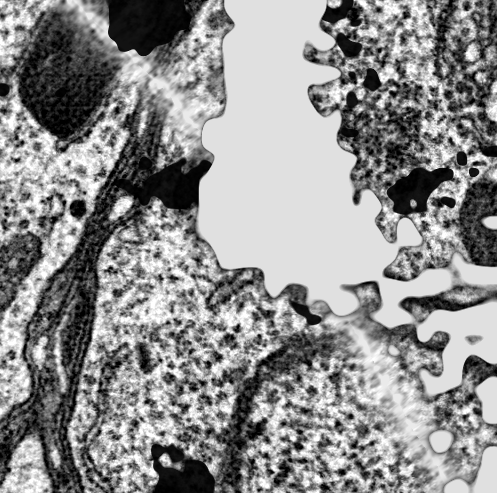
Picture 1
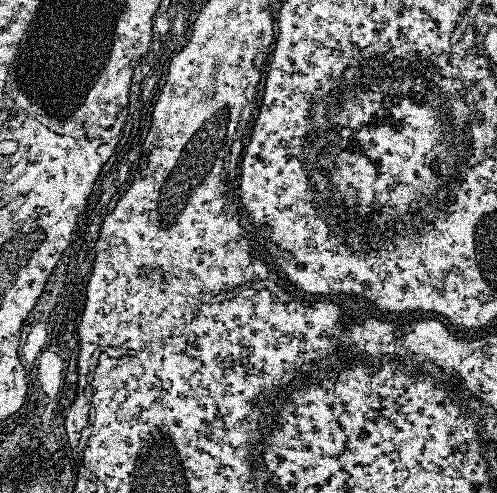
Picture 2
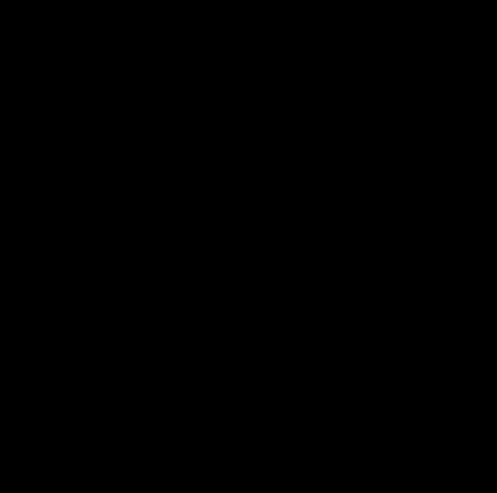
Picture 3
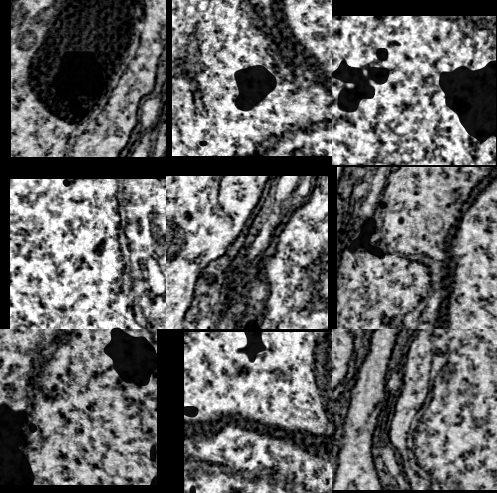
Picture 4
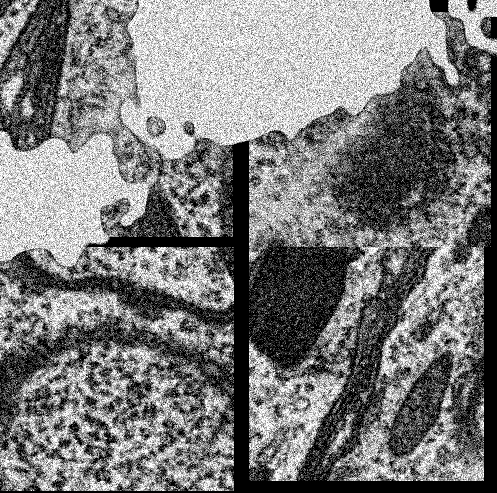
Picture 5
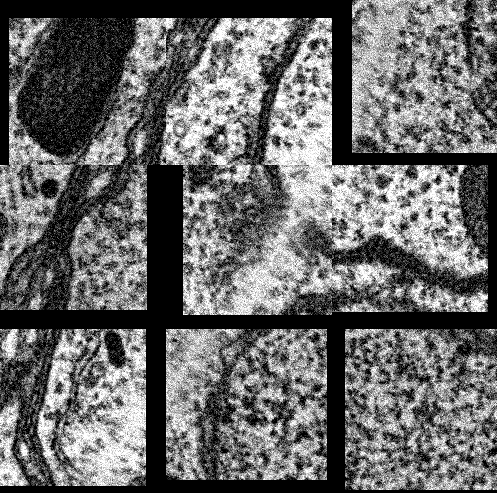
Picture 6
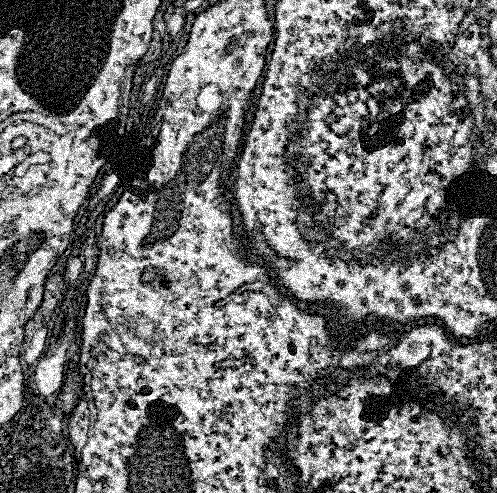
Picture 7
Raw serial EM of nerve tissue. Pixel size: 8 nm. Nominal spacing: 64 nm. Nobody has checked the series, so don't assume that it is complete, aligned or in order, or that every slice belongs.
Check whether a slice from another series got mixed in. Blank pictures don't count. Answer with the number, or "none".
none

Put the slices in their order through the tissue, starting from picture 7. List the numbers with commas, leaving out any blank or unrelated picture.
7, 2, 5, 1, 6, 4

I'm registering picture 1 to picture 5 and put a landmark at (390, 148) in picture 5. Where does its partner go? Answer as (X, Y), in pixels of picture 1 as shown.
(385, 136)

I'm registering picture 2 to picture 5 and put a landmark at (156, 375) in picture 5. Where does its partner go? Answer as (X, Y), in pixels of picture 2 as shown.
(412, 384)

